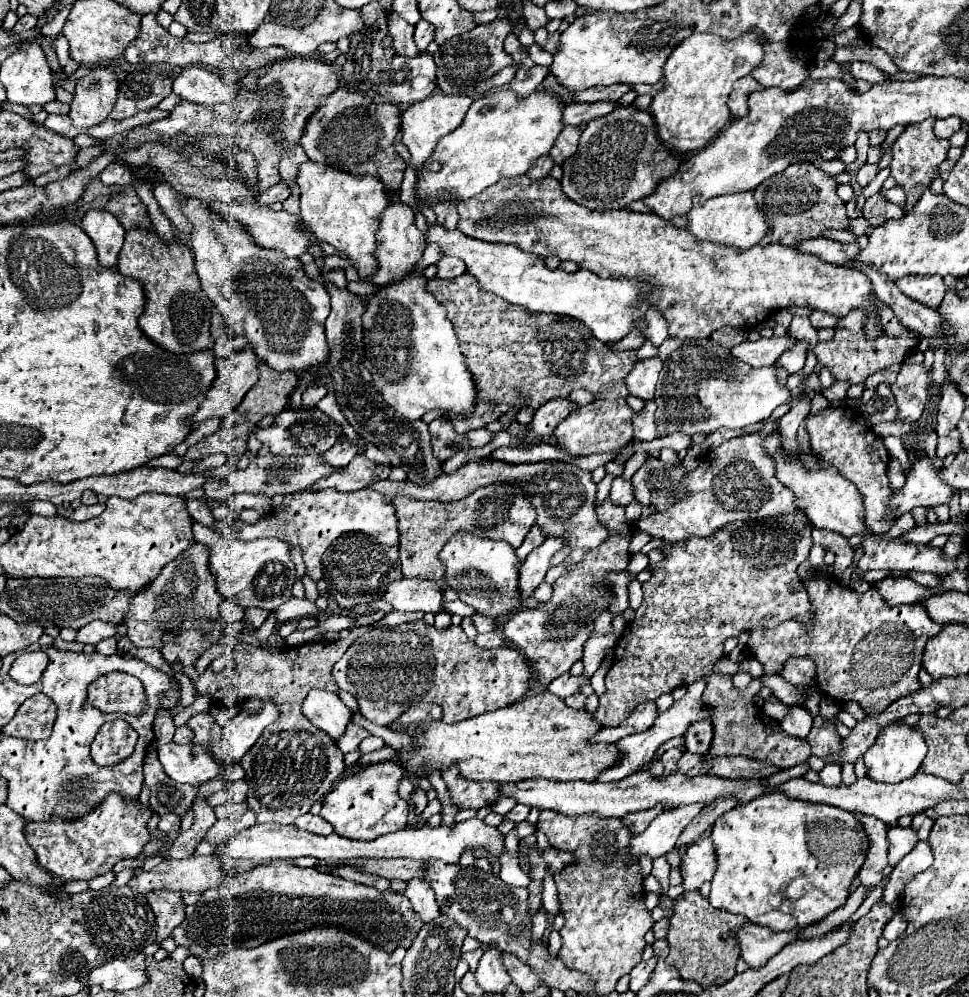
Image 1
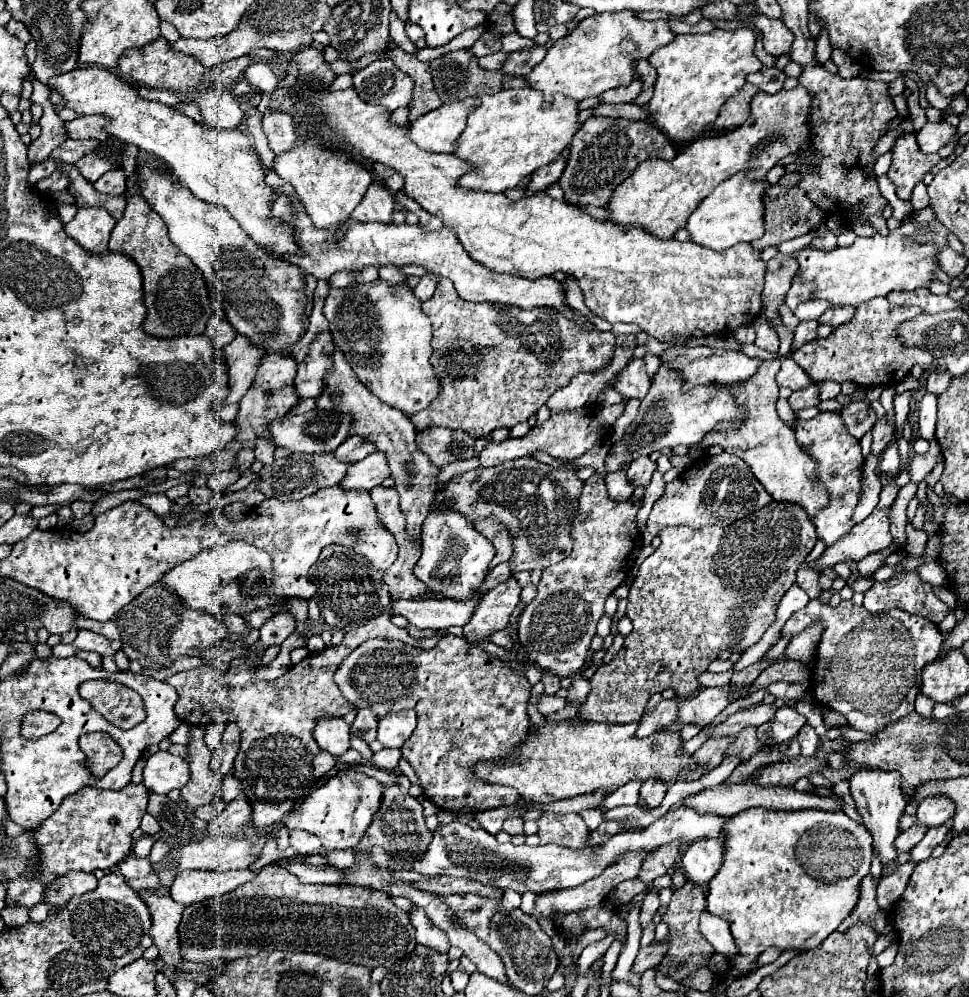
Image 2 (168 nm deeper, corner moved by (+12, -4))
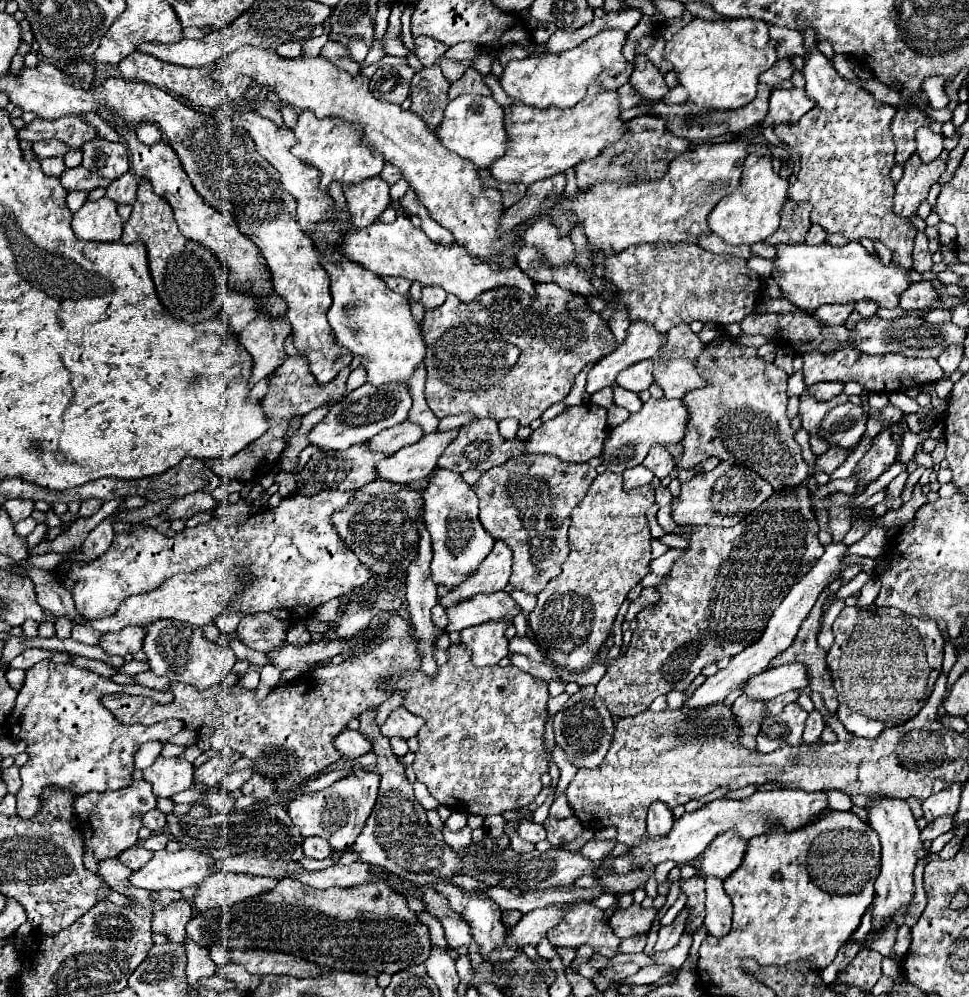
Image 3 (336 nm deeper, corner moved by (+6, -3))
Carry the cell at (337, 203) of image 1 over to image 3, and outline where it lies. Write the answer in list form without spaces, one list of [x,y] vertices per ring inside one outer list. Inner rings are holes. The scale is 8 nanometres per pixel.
[[[302,111],[298,117],[298,125],[294,129],[298,145],[292,147],[292,153],[322,173],[322,189],[328,189],[332,181],[340,181],[342,185],[356,185],[368,177],[380,175],[384,167],[382,153],[374,153],[372,147],[362,145],[362,129],[360,125],[352,125],[350,121],[326,117],[318,119],[310,111]]]

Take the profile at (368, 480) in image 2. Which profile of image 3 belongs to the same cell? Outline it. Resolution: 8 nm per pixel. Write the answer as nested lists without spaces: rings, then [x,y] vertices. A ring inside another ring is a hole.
[[[458,427],[450,431],[434,431],[424,435],[418,443],[402,447],[394,455],[386,457],[378,463],[380,479],[388,479],[394,483],[410,483],[426,479],[434,469],[438,457],[458,435]]]

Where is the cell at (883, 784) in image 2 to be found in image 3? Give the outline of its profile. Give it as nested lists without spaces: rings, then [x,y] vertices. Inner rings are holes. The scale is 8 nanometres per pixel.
[[[876,797],[872,807],[868,807],[868,813],[870,813],[870,827],[878,833],[882,845],[882,869],[874,885],[876,899],[872,907],[872,933],[878,933],[880,929],[886,927],[890,919],[894,919],[896,913],[904,913],[908,909],[914,897],[914,867],[918,859],[928,855],[928,851],[924,851],[920,829],[906,801]]]

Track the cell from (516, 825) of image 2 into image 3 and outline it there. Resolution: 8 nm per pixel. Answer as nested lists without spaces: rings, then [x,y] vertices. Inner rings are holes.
[[[522,819],[520,825],[518,825],[518,835],[524,839],[524,841],[530,841],[530,843],[538,843],[542,839],[546,839],[546,831],[542,825],[534,823],[534,821],[528,821],[528,819]]]

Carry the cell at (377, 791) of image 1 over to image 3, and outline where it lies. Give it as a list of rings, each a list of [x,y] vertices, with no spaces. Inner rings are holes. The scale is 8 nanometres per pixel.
[[[356,769],[352,775],[332,783],[330,787],[310,793],[310,795],[300,795],[292,799],[286,805],[286,811],[292,819],[292,823],[300,829],[302,837],[322,837],[330,843],[330,847],[338,853],[350,851],[358,833],[362,831],[366,817],[370,815],[376,795],[378,795],[378,785],[380,785],[380,775],[364,769]]]

